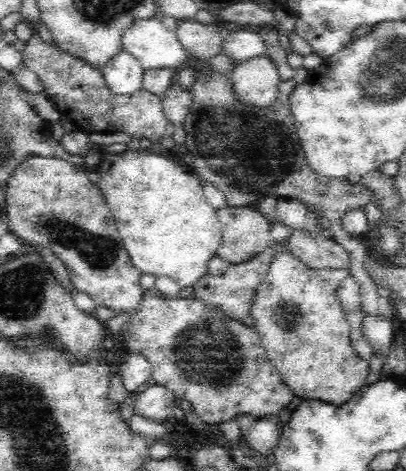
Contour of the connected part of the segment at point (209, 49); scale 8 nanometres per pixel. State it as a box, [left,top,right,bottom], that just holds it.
[176,20,222,60]

